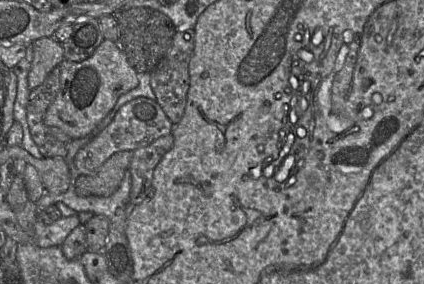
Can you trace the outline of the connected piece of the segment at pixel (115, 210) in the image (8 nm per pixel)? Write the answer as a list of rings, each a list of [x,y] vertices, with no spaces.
[[[127,169],[121,185],[109,196],[79,196],[73,184],[64,193],[51,194],[45,192],[36,202],[36,207],[45,209],[51,204],[62,202],[76,212],[91,212],[94,215],[104,215],[109,220],[121,215],[130,208],[131,175]]]

